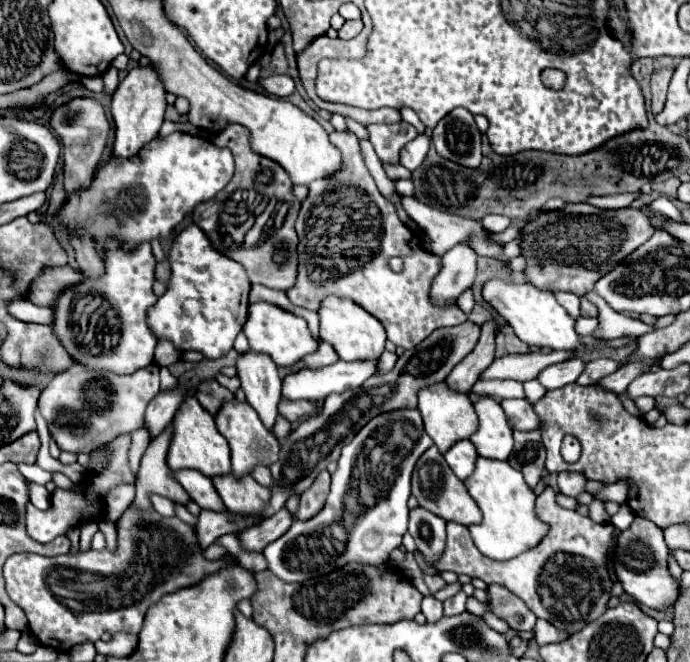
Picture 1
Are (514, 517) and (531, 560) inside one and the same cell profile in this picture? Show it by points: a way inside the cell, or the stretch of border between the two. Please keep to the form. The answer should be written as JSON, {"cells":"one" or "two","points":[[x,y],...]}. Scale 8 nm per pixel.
{"cells":"two","points":[[510,559],[517,557],[520,553],[529,551],[532,547],[536,547],[544,538]]}

